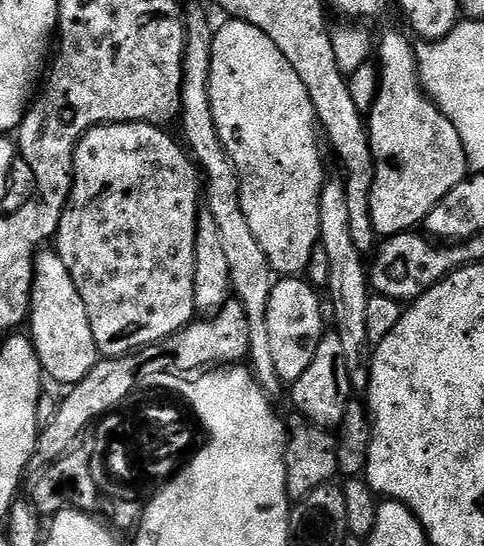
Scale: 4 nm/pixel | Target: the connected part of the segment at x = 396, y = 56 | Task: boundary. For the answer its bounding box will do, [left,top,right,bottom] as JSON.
[369,31,468,237]

